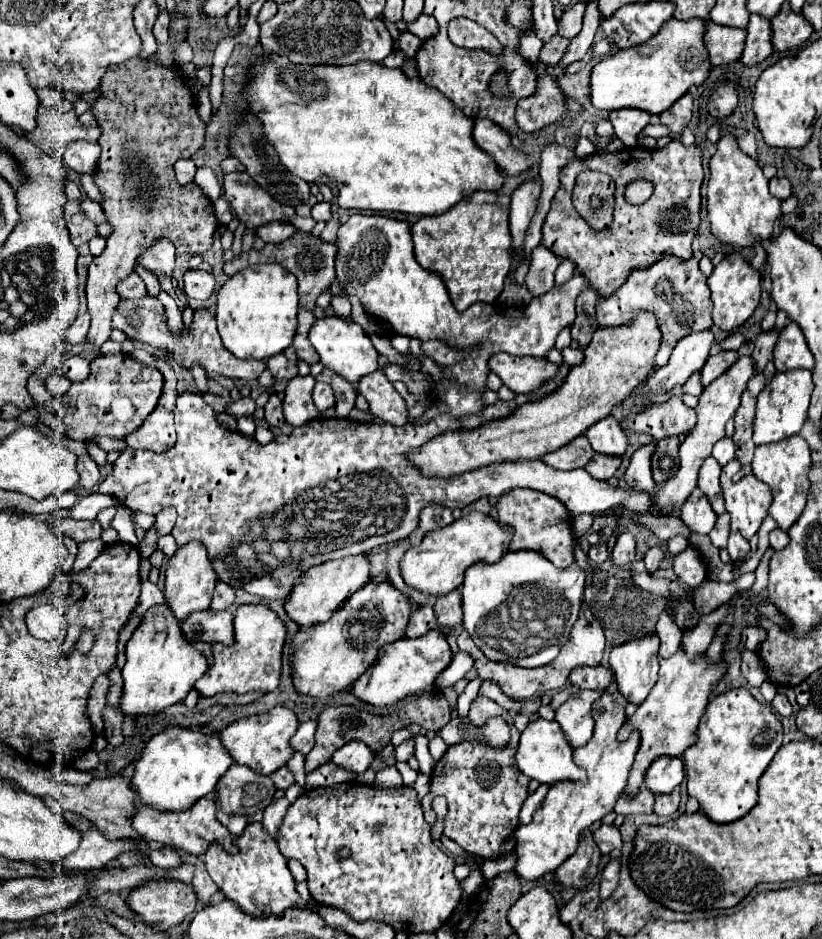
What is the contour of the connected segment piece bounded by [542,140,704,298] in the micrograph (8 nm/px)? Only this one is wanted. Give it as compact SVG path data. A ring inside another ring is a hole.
M672 140L666 148L654 148L654 150L646 150L642 146L636 148L622 148L614 154L592 154L586 158L578 158L568 162L560 173L560 188L554 196L554 206L546 216L544 228L542 228L542 244L554 252L558 258L566 258L570 260L578 272L586 278L588 286L594 288L602 298L612 296L622 284L624 280L630 276L630 272L638 270L638 268L648 268L650 264L658 262L664 254L672 254L680 260L690 260L692 258L692 240L696 238L698 226L700 226L700 186L702 186L702 150L692 144L692 146L684 146L682 142ZM582 170L598 170L598 172L606 172L614 178L616 182L616 202L614 202L614 220L608 228L604 230L594 230L572 206L572 188L574 188L574 180ZM632 178L648 178L654 182L654 194L648 202L640 204L640 206L632 206L624 200L624 188Z

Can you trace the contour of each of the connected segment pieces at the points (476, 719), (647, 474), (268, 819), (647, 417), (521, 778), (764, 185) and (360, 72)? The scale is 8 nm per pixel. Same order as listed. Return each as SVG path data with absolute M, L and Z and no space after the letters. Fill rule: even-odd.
M478 696L478 698L472 702L472 708L470 708L468 718L470 718L474 724L484 724L484 722L486 722L488 718L492 718L492 716L502 716L510 726L514 724L512 716L510 716L504 708L500 708L494 700L488 700L488 698L484 698L484 696Z
M646 444L646 446L640 446L634 454L632 454L632 460L630 460L630 466L626 470L626 484L632 488L632 490L646 490L646 492L654 492L656 486L654 486L654 480L652 480L652 470L650 470L650 458L656 450L656 444Z
M282 796L278 800L274 800L274 804L270 804L266 810L264 810L264 818L262 818L262 824L266 828L266 832L270 832L274 838L276 838L276 832L280 828L280 820L284 818L284 812L288 810L290 802Z
M680 396L670 398L662 406L652 406L628 420L630 430L646 432L654 440L688 434L694 426L696 426L696 412L688 408L680 400Z
M512 726L512 740L502 750L490 750L480 742L460 742L450 746L446 754L436 762L432 772L430 792L422 798L424 818L434 824L436 814L432 810L432 800L444 796L448 802L448 812L444 816L444 836L454 840L466 852L494 858L500 844L518 828L518 814L528 796L528 776L516 768L512 752L516 752L520 732Z
M722 136L716 154L710 158L708 180L708 218L712 234L730 246L752 248L754 244L768 240L774 230L774 222L780 218L780 200L768 192L768 180L754 158L738 148L734 136Z
M270 56L262 58L250 74L244 98L260 100L258 118L282 164L308 184L316 182L320 176L334 178L340 190L340 208L434 216L478 190L498 192L504 186L498 164L480 150L472 138L474 120L466 118L440 90L418 78L408 78L398 68L386 68L380 62L356 62L354 66L296 66L284 56Z

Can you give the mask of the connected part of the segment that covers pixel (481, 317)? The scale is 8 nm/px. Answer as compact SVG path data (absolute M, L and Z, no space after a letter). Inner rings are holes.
M354 214L348 218L346 224L342 224L338 228L336 246L338 246L336 280L348 296L360 298L360 302L368 314L390 324L394 334L402 334L402 336L416 338L416 340L444 340L448 346L464 352L464 358L460 362L444 368L444 378L452 382L446 388L446 394L442 394L440 400L430 402L426 406L424 414L414 420L416 424L426 424L442 412L452 414L454 418L472 416L472 414L482 412L482 408L484 408L482 392L486 390L486 378L490 374L490 368L488 368L490 356L494 356L498 352L508 352L508 354L516 354L516 356L546 358L546 354L554 348L554 342L556 342L556 336L560 334L560 330L574 324L574 316L576 316L574 302L576 302L576 296L586 288L584 278L576 272L566 284L554 286L552 292L546 292L544 296L532 298L532 302L526 304L524 308L502 308L502 306L496 308L490 304L476 304L476 312L460 314L460 312L456 312L456 308L452 308L452 302L448 300L448 292L446 292L440 276L436 276L434 272L424 272L424 268L420 268L416 264L416 258L412 256L412 234L410 234L408 222L400 222L400 220L384 218L384 216ZM460 386L468 388L466 394L460 392Z

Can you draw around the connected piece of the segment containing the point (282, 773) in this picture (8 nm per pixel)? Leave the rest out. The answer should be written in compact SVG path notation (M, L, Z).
M284 766L284 768L280 768L280 770L276 770L274 774L270 774L272 776L272 782L274 782L274 786L276 788L280 788L280 790L286 790L292 782L294 782L294 776L292 776L292 772Z

